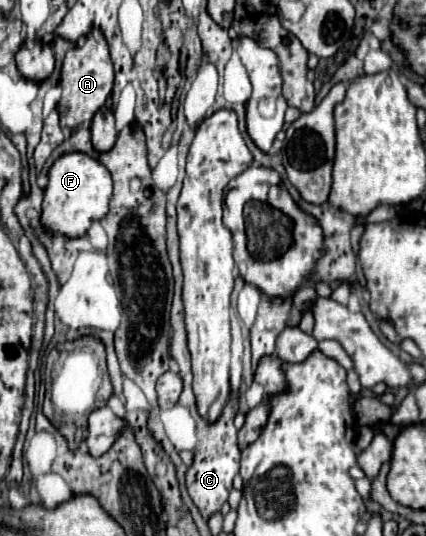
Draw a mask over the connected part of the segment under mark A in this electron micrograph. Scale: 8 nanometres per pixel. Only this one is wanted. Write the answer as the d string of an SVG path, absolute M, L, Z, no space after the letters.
M93 27L85 39L83 47L73 47L67 51L63 67L61 67L61 87L63 95L59 99L59 115L63 129L77 129L81 123L91 121L95 111L103 107L113 89L113 63L109 57L109 47L105 35L99 27Z

